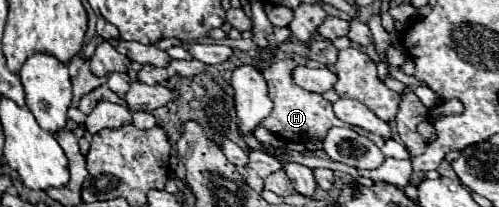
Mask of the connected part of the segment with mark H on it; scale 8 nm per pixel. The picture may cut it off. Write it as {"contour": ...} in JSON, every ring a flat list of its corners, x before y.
{"contour":[[274,59,274,63,264,69,264,79,268,83,268,97,272,99,274,109,260,123,262,127,266,127,278,139,284,139,288,143,308,143,308,141,316,141,316,139,322,141,326,137,326,133,328,133,330,127,348,126,358,134,367,136,379,148,384,145,385,140,379,135,338,121,338,117,332,111,332,103,328,103,322,95,316,95,316,93,310,93,310,91,304,91,302,87,298,87,294,83,294,79,292,79,294,67,296,67,294,59]]}

